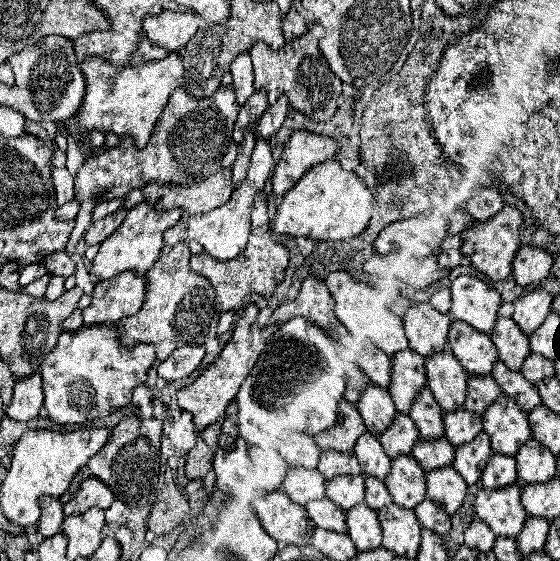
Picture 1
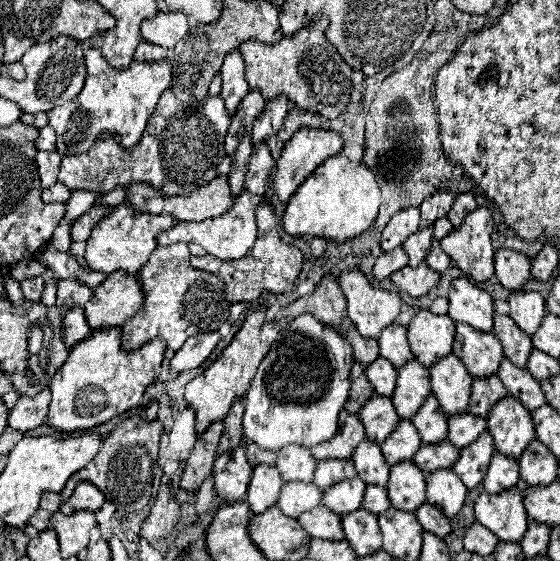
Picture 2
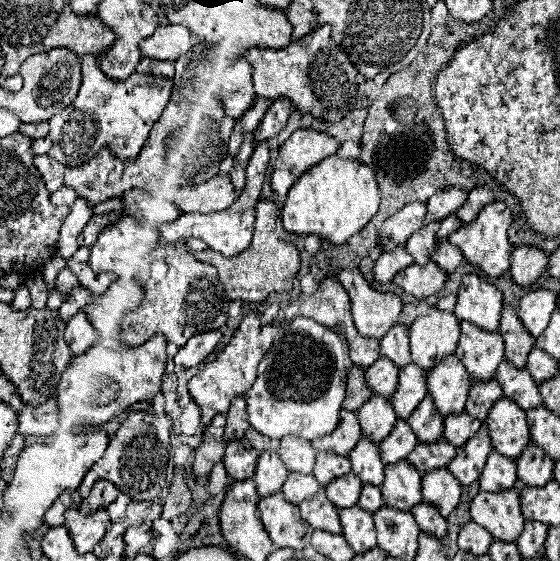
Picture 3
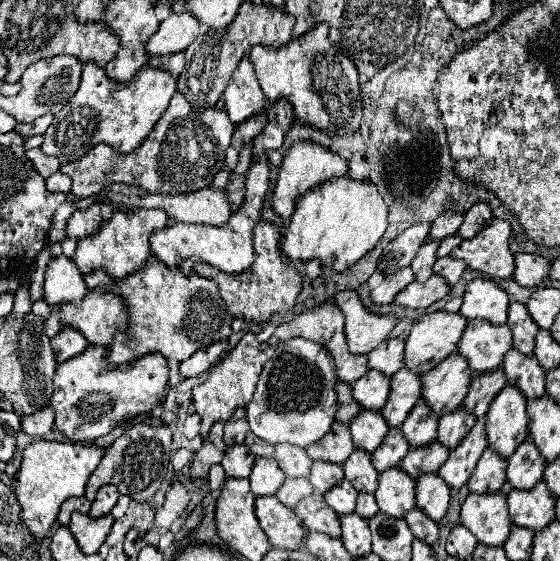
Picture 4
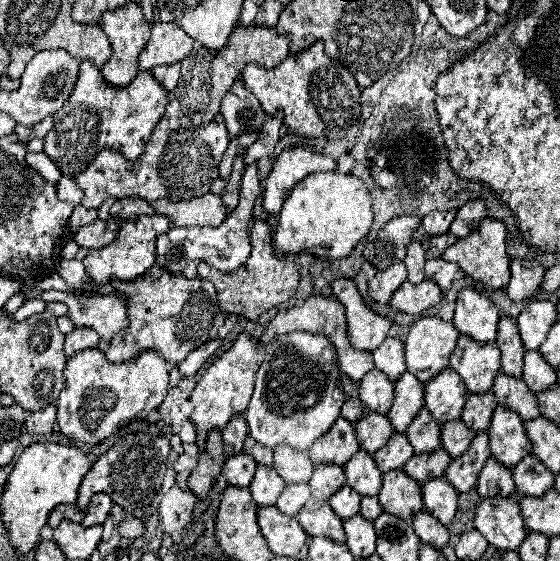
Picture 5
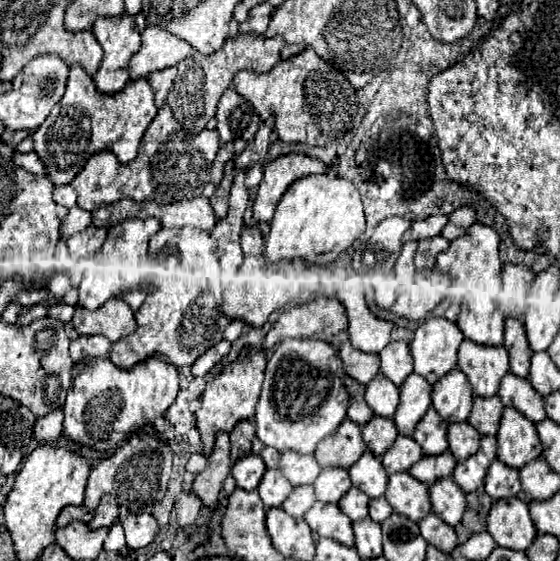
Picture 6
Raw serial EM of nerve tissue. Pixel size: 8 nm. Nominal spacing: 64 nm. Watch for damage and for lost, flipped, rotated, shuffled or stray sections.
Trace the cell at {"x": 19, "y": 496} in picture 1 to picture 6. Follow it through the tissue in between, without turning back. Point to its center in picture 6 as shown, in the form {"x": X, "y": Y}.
{"x": 53, "y": 477}

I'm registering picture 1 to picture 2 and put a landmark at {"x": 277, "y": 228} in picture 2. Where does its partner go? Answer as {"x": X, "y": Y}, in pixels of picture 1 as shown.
{"x": 266, "y": 230}

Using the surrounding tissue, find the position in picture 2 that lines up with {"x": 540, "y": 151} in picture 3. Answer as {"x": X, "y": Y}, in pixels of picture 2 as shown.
{"x": 525, "y": 157}

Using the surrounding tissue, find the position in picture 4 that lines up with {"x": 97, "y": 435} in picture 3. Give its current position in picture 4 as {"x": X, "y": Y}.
{"x": 97, "y": 441}

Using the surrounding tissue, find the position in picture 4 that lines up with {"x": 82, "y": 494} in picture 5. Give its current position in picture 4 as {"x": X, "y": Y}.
{"x": 90, "y": 489}

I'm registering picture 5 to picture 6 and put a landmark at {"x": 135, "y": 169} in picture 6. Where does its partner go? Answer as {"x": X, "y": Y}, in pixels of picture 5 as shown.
{"x": 142, "y": 169}

